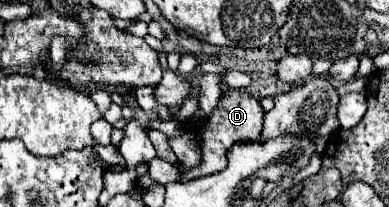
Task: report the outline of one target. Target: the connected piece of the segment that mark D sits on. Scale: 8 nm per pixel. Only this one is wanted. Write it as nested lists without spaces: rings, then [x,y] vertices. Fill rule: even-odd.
[[[241,89],[225,91],[221,95],[215,111],[211,113],[211,117],[207,121],[203,121],[203,125],[199,125],[199,139],[201,139],[201,145],[203,145],[201,147],[203,149],[203,163],[199,167],[183,171],[181,181],[189,181],[189,179],[195,179],[195,177],[203,177],[203,175],[213,175],[213,173],[221,171],[223,167],[227,167],[225,153],[229,151],[229,147],[237,141],[259,139],[261,129],[263,129],[263,117],[265,117],[265,111],[253,95],[249,95],[247,91],[241,91]]]

